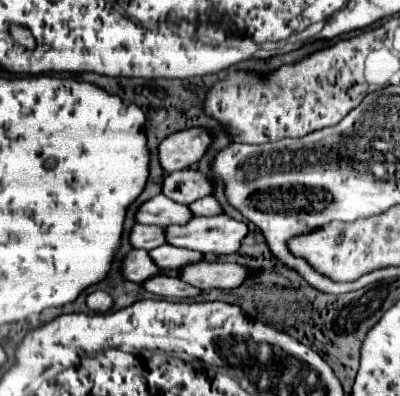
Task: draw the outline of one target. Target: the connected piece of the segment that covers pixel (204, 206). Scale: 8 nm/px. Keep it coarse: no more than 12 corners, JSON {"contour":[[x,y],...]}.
{"contour":[[213,196],[193,202],[195,216],[223,214],[219,200]]}

